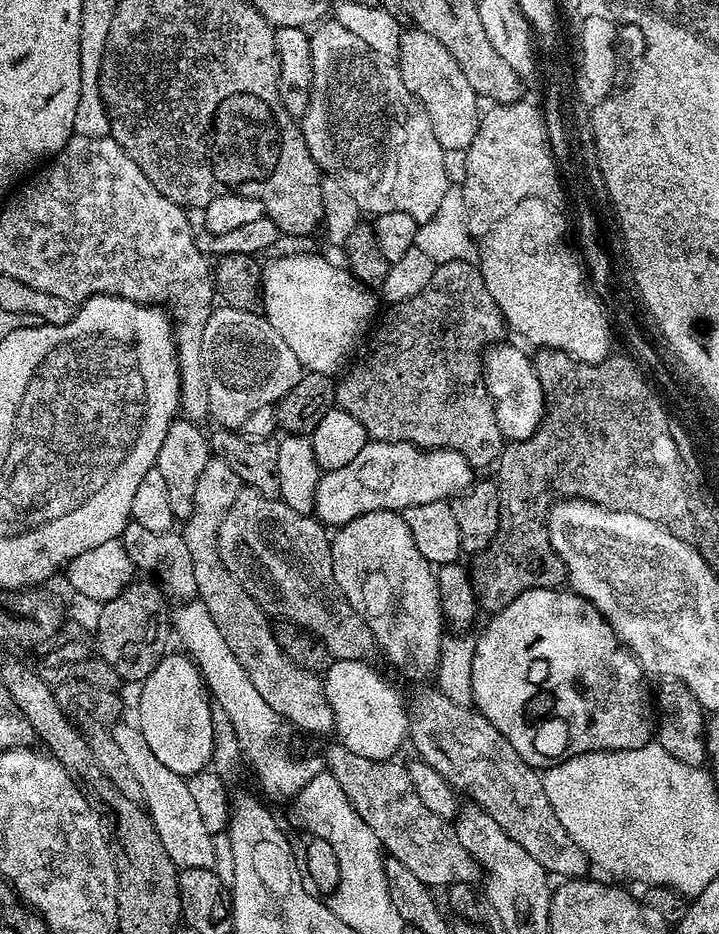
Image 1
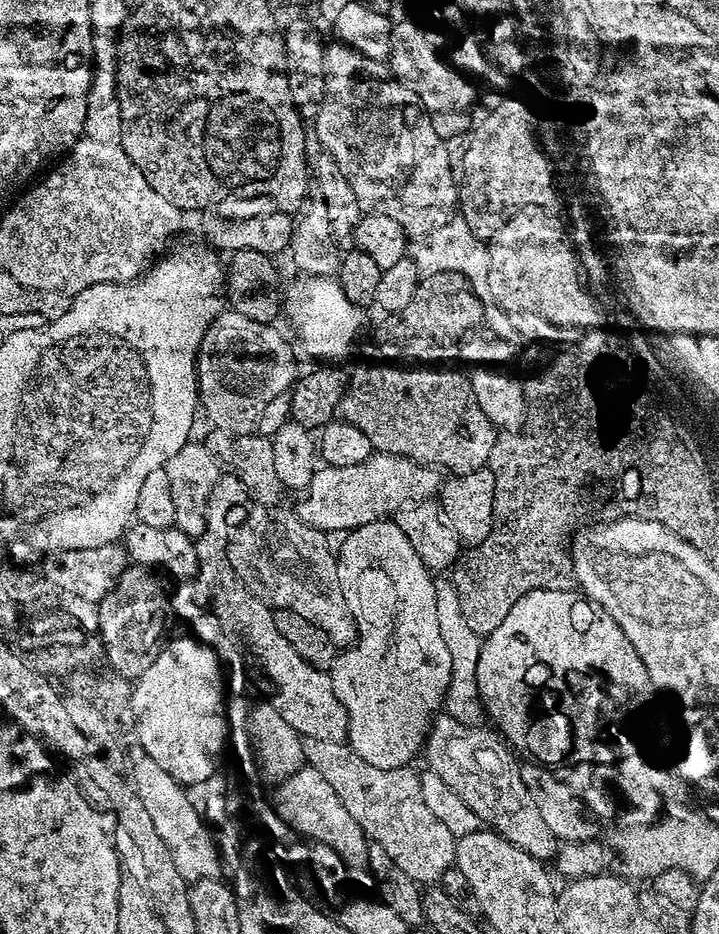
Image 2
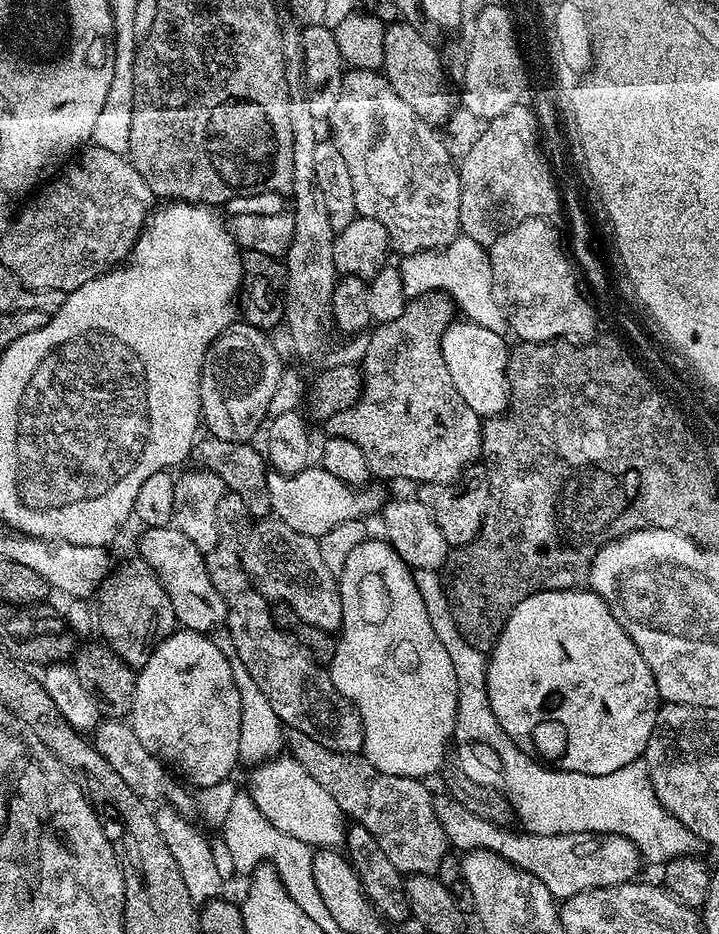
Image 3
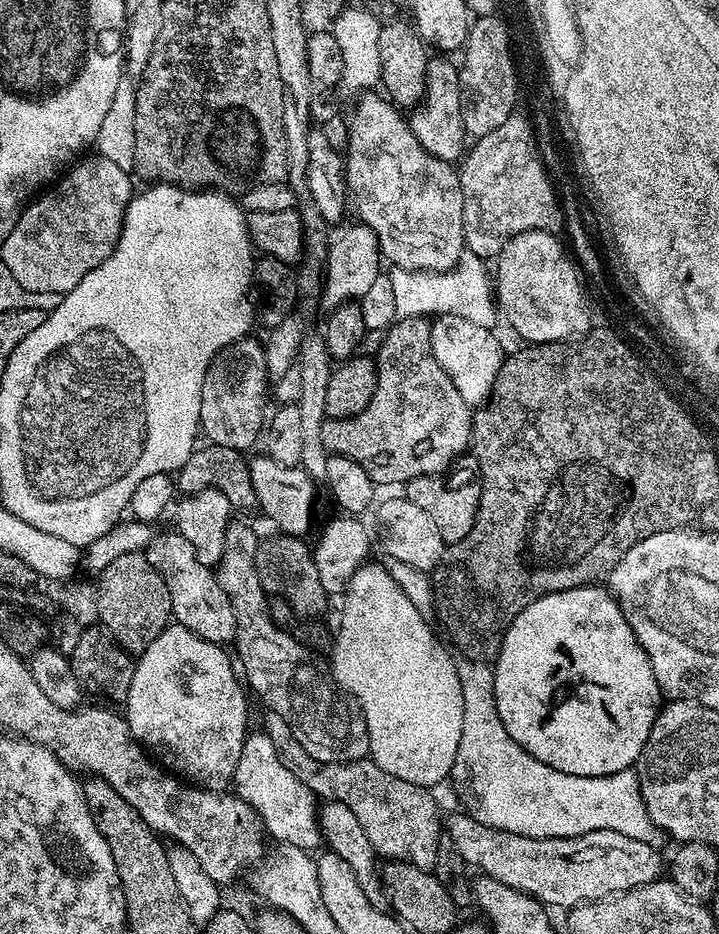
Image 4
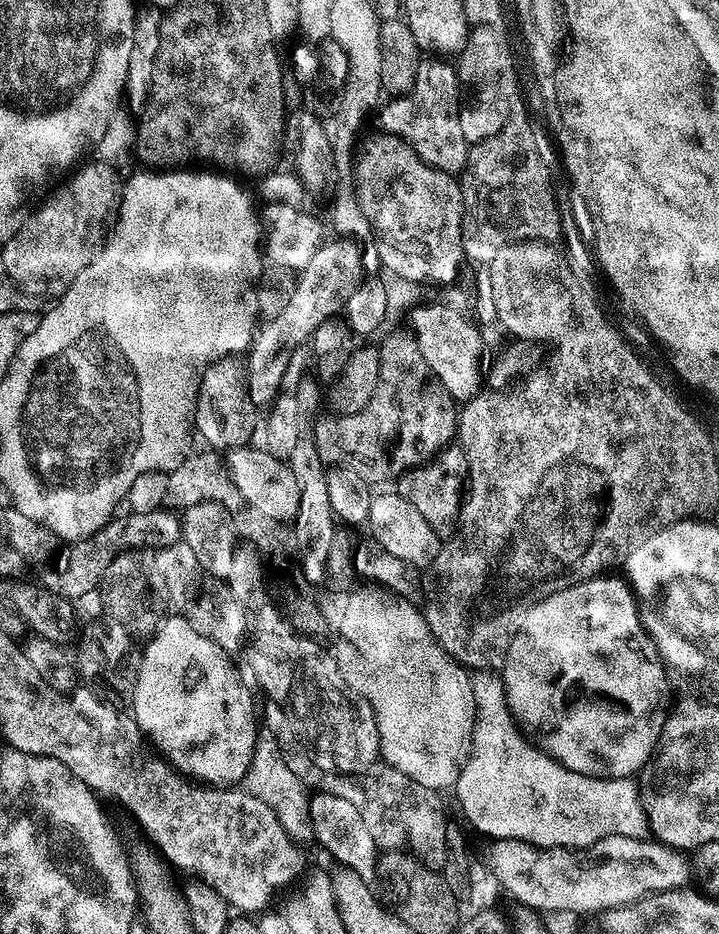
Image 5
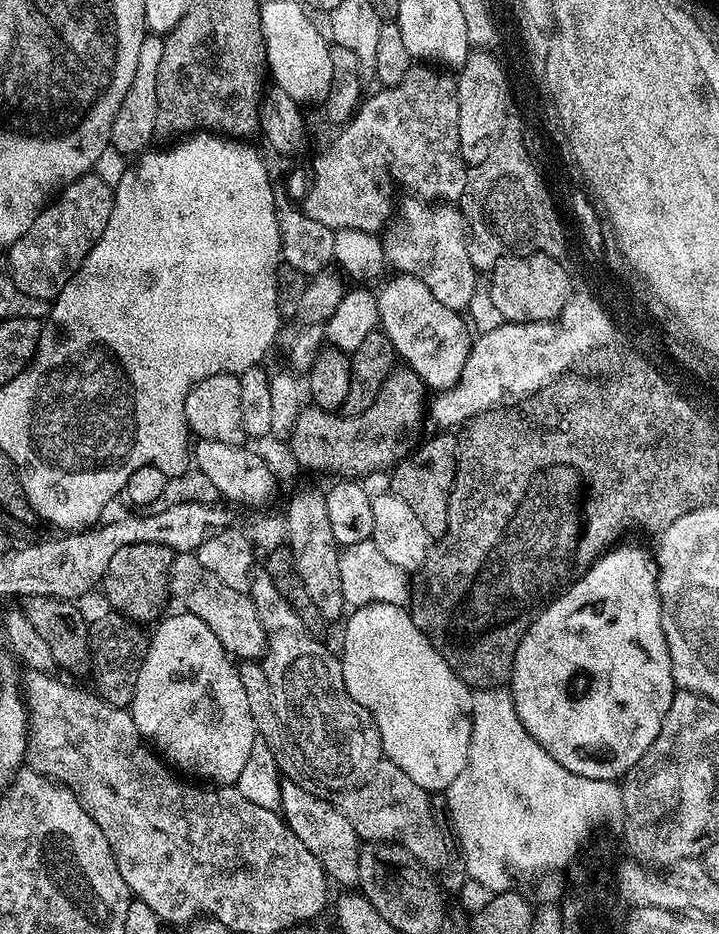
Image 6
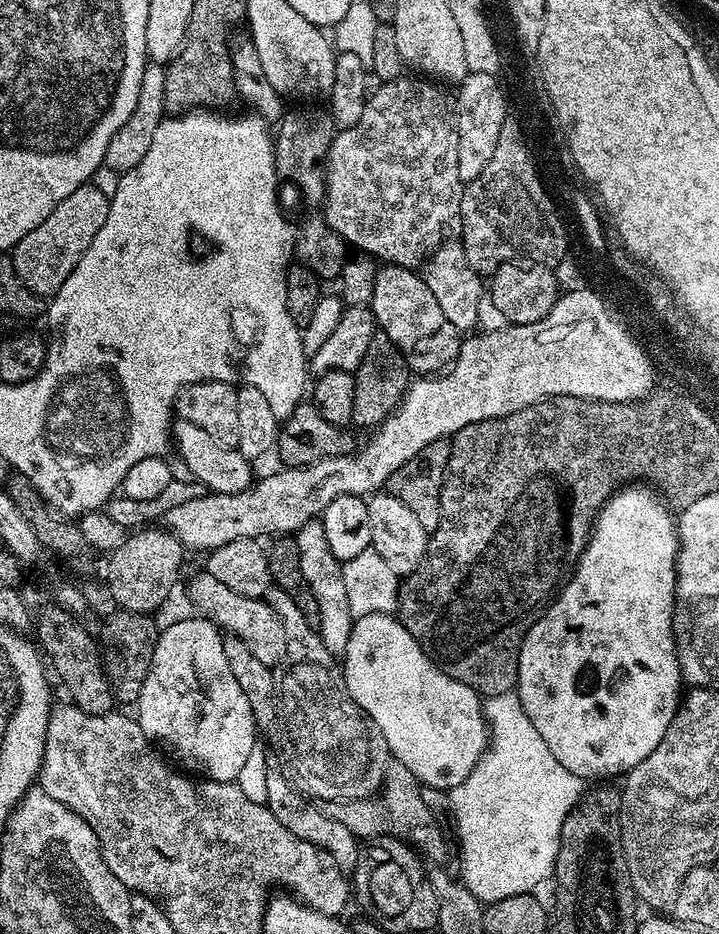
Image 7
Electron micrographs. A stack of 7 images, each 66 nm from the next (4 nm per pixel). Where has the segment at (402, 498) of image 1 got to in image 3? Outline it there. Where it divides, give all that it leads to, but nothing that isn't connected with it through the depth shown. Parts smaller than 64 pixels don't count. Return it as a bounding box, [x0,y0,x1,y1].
[268,466,382,538]

